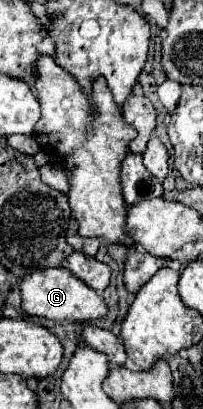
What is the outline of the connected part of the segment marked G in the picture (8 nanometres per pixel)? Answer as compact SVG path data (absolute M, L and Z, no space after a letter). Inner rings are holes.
M54 267L54 269L44 269L44 271L34 271L20 281L22 289L22 313L30 317L46 317L56 323L94 323L102 317L106 317L108 307L104 299L86 283L78 281L70 271L64 267Z

